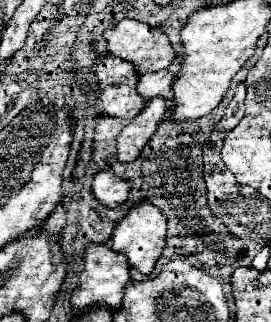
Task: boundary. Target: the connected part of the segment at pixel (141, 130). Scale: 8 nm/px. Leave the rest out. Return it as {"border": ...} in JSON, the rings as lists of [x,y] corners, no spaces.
{"border":[[[154,97],[146,103],[144,111],[138,113],[130,125],[122,129],[118,135],[118,159],[120,161],[136,161],[144,145],[150,141],[150,137],[158,131],[158,125],[164,121],[168,103],[164,97]]]}

